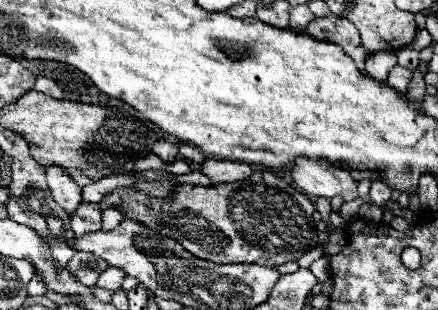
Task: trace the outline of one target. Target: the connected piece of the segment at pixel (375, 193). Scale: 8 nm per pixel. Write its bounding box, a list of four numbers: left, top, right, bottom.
[369,179,393,207]

